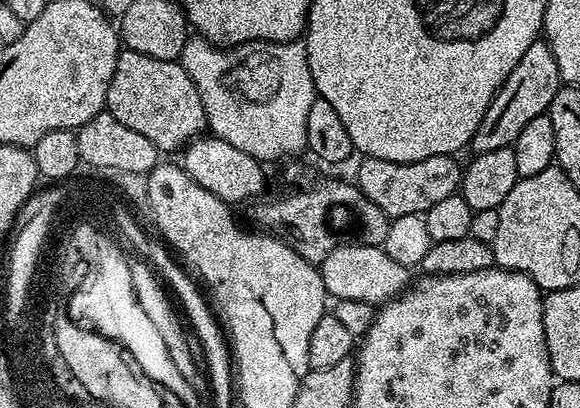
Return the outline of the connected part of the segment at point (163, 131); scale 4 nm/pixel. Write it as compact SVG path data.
M121 51L104 102L108 113L118 118L122 126L130 126L130 130L150 138L161 153L183 149L206 128L202 98L198 98L190 74L186 74L184 67L175 60L159 60L146 54Z

